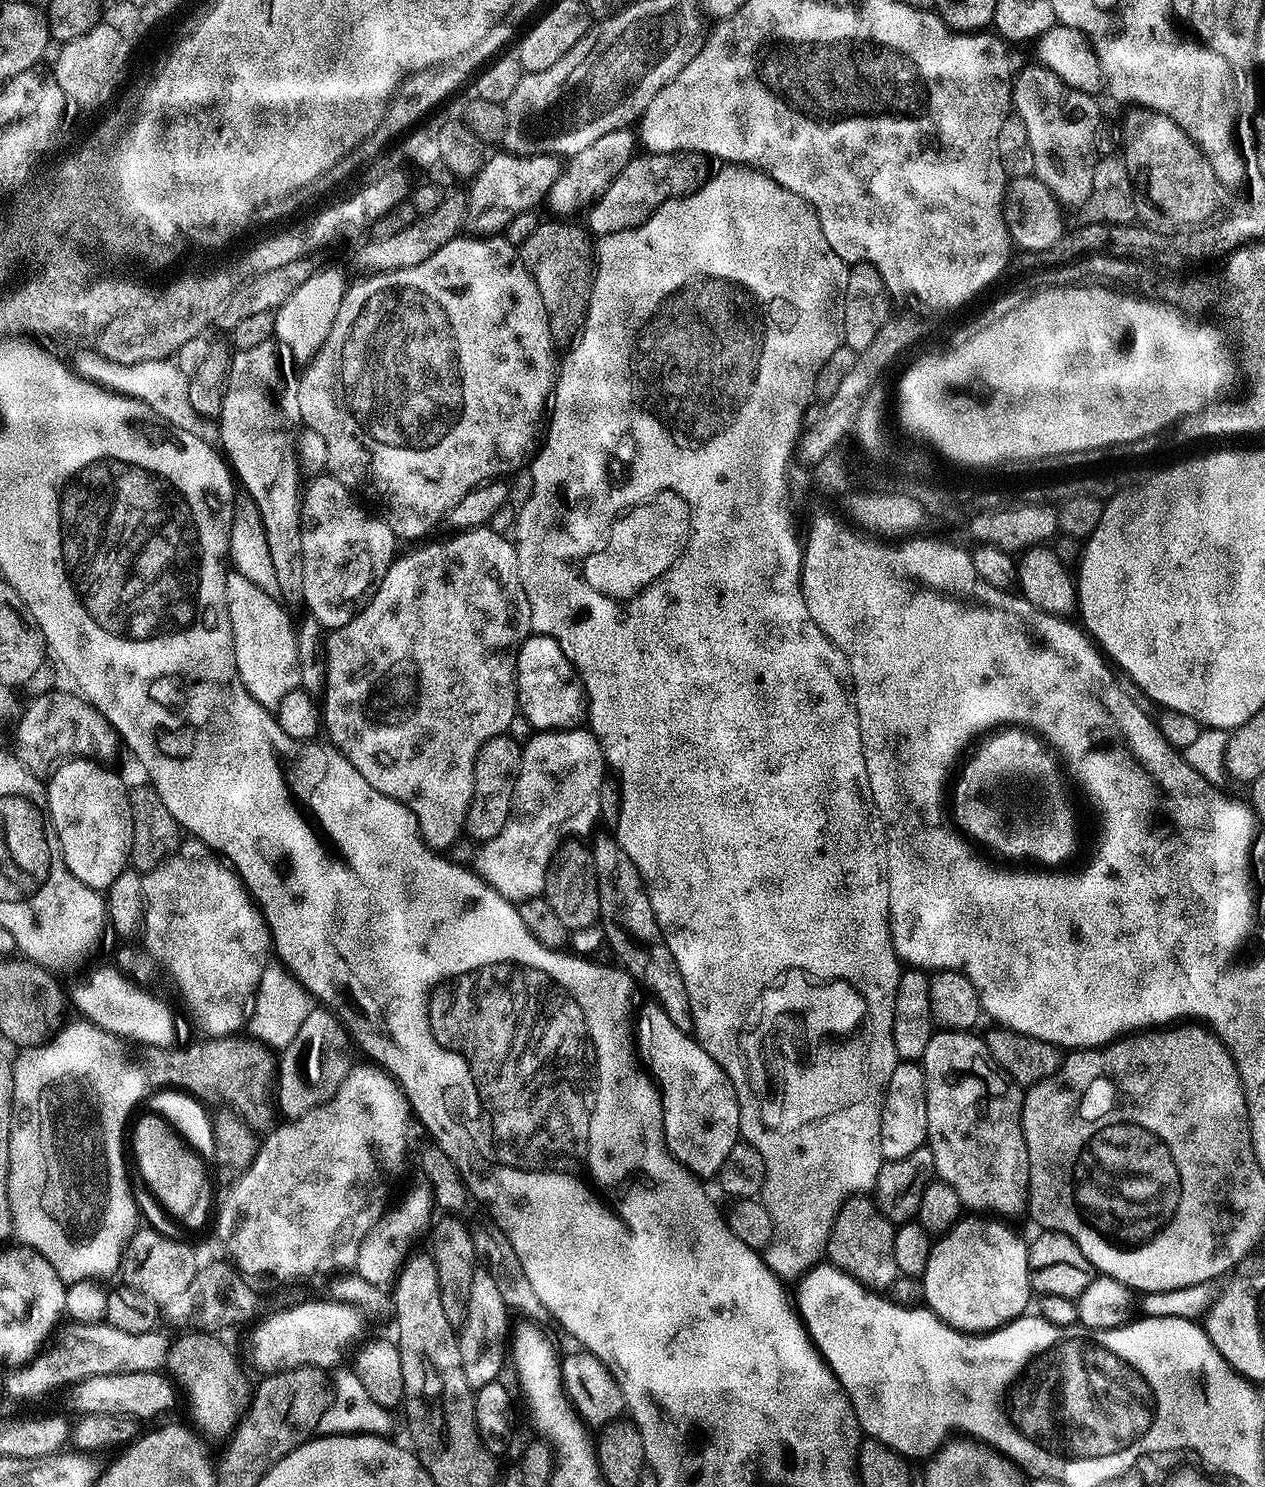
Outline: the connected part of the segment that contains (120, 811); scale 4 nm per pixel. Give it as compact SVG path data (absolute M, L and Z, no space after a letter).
M68 758L56 765L47 781L48 813L52 819L54 830L58 834L58 842L62 846L62 854L66 866L86 886L97 890L107 890L110 882L118 878L124 869L129 867L132 854L132 807L128 797L130 788L124 783L119 771L112 772L101 761L95 758Z

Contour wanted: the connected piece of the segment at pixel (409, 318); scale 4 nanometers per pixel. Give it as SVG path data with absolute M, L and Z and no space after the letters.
M484 234L481 237L479 240L476 236L458 235L450 242L446 242L442 250L438 250L418 266L369 275L372 277L364 284L364 292L368 297L365 298L364 305L361 306L360 313L357 314L356 321L353 322L352 329L340 348L340 365L337 366L336 373L318 381L317 384L306 378L300 380L300 418L311 431L322 434L322 439L326 441L327 467L331 474L351 490L360 488L359 495L364 500L368 499L377 508L375 511L389 524L390 530L401 541L416 542L427 537L427 532L439 520L447 518L450 510L454 510L454 506L458 506L458 502L462 502L462 498L466 498L470 490L488 483L489 480L503 477L503 472L508 472L515 464L523 462L524 455L526 460L541 435L542 421L545 419L550 397L556 387L557 337L552 331L548 311L542 302L542 294L532 277L532 269L524 265L517 245L505 240L503 235Z

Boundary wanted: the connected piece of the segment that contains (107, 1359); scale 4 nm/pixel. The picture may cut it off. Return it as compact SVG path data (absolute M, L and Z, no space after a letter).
M64 1322L52 1333L33 1360L9 1371L12 1373L5 1378L4 1388L12 1400L40 1400L67 1384L79 1385L97 1377L121 1376L124 1373L158 1372L168 1363L169 1341L156 1338L156 1332L126 1334L126 1330L118 1330L107 1322Z

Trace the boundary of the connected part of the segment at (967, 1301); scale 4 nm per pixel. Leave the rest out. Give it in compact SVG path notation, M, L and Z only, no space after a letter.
M968 1214L933 1243L922 1277L924 1304L950 1327L959 1328L965 1334L995 1332L1029 1311L1028 1299L1034 1296L1028 1281L1029 1241L1023 1240L1008 1224L1011 1223L988 1214Z

